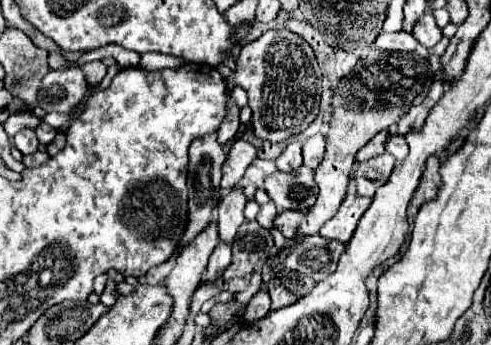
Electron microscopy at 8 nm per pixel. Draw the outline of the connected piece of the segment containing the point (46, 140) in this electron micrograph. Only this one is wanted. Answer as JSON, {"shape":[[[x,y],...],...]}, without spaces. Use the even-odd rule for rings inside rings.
{"shape":[[[40,124],[38,128],[36,128],[36,136],[38,136],[38,140],[40,140],[40,144],[50,144],[52,140],[54,140],[54,136],[56,136],[56,128],[52,128],[52,126],[48,126],[48,124]]]}

